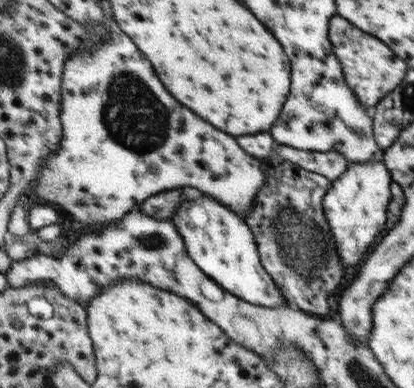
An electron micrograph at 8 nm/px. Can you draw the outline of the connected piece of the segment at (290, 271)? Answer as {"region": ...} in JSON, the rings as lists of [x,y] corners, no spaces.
{"region":[[[277,152],[261,160],[264,184],[258,189],[245,220],[257,238],[262,265],[286,296],[290,308],[327,317],[329,291],[335,291],[343,277],[342,257],[324,206],[325,195],[333,182],[323,174],[287,161]]]}

